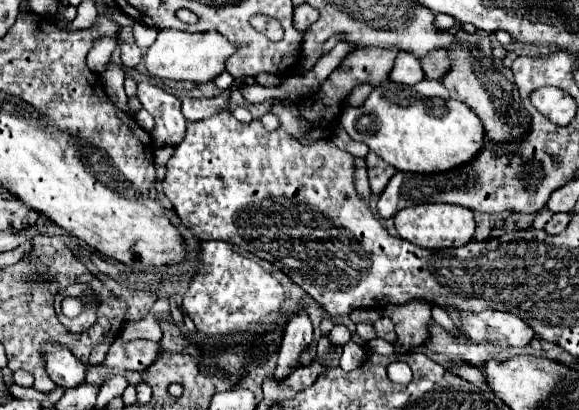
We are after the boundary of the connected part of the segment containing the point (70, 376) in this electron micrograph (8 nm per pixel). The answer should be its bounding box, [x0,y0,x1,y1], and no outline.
[44,342,86,388]

